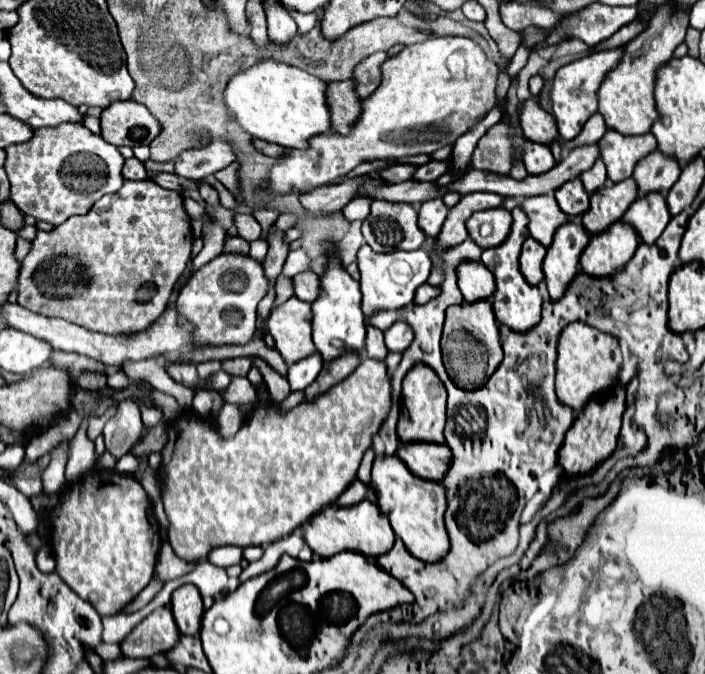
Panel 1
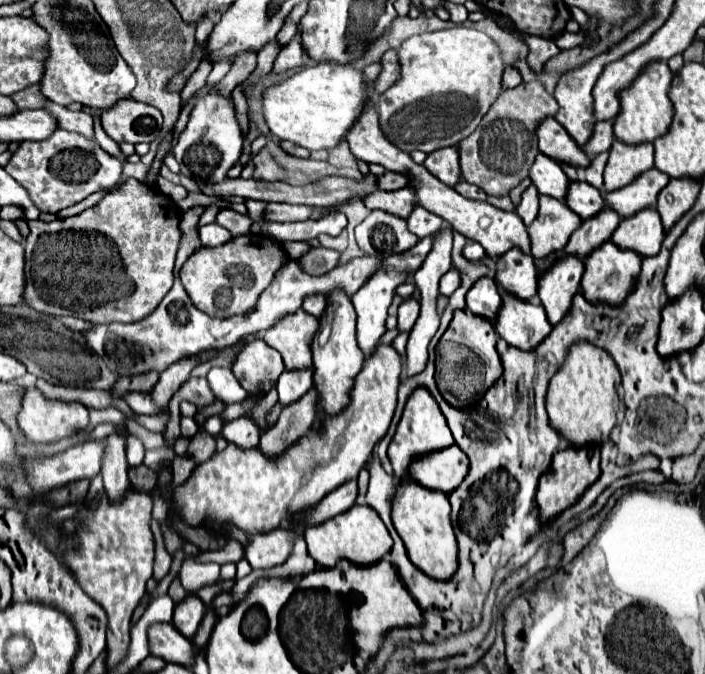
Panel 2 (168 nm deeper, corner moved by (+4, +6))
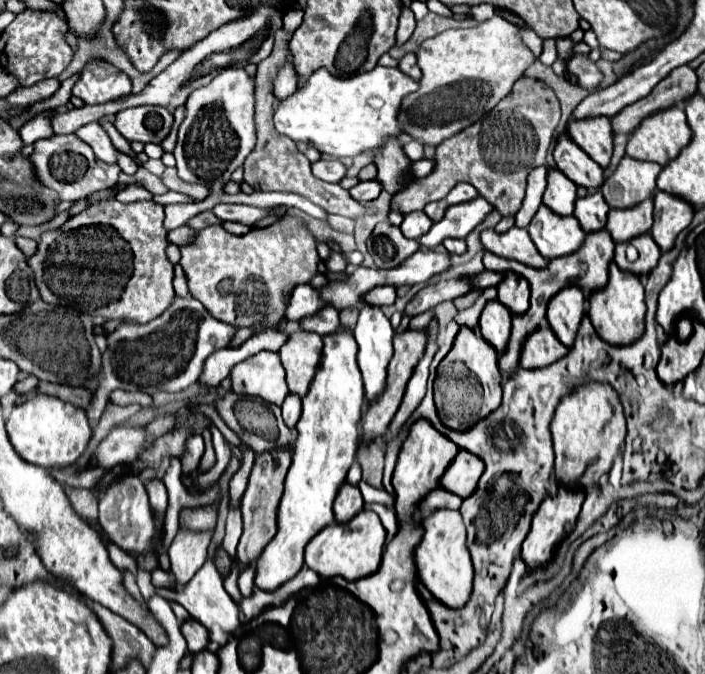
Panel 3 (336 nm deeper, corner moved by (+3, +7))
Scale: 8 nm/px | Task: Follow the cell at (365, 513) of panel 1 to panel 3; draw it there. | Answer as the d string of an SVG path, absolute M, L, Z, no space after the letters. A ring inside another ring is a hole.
M363 509L349 523L331 523L319 531L305 547L305 565L317 571L321 577L341 575L347 581L367 577L379 569L381 553L385 545L385 527L371 509Z

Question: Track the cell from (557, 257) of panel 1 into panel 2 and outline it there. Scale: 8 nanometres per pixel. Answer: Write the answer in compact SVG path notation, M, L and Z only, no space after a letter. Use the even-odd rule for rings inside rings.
M566 256L555 262L538 280L538 293L542 306L546 312L547 318L552 324L560 324L562 318L568 314L572 306L572 298L580 292L580 280L582 280L584 264L576 256Z

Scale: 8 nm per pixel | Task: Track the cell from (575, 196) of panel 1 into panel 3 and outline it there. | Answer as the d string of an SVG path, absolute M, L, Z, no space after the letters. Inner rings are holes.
M599 191L589 193L575 201L573 215L579 219L579 223L585 231L603 229L607 223L607 213L609 213L609 205L605 203L605 199Z

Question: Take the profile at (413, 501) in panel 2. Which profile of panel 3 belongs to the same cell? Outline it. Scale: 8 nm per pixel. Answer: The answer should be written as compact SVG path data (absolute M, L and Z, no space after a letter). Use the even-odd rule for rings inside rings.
M437 509L429 517L421 519L423 537L415 547L415 567L421 583L445 605L463 607L471 593L473 565L465 545L465 525L459 511Z

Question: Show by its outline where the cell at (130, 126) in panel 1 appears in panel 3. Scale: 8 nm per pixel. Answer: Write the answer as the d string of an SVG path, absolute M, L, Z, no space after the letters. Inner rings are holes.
M141 105L117 113L113 125L127 141L161 143L169 135L173 115L165 107Z

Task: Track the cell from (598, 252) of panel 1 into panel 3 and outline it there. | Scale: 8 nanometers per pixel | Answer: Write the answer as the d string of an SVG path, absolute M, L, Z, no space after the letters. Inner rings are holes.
M611 261L609 265L609 281L605 287L595 289L589 295L589 319L601 339L605 339L611 345L625 345L635 341L643 329L645 329L645 301L643 301L643 285L639 275L633 275L629 271L621 271L617 263Z

